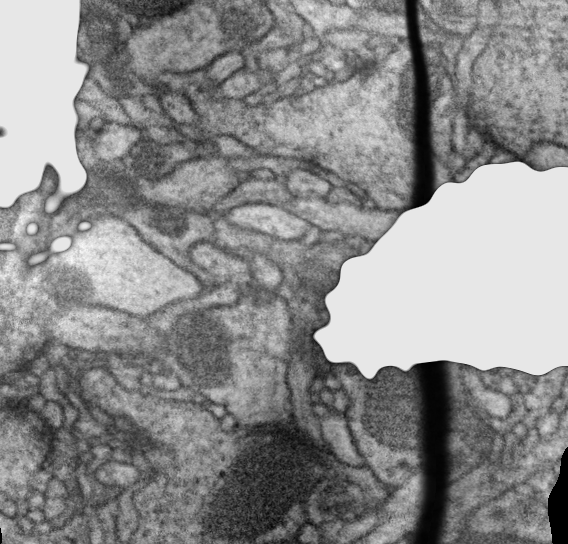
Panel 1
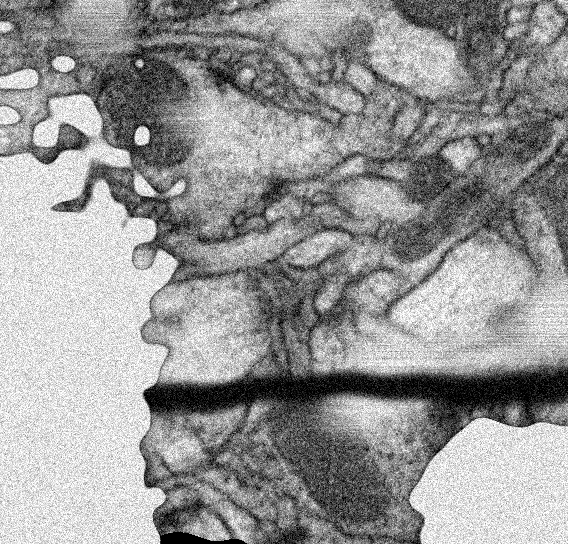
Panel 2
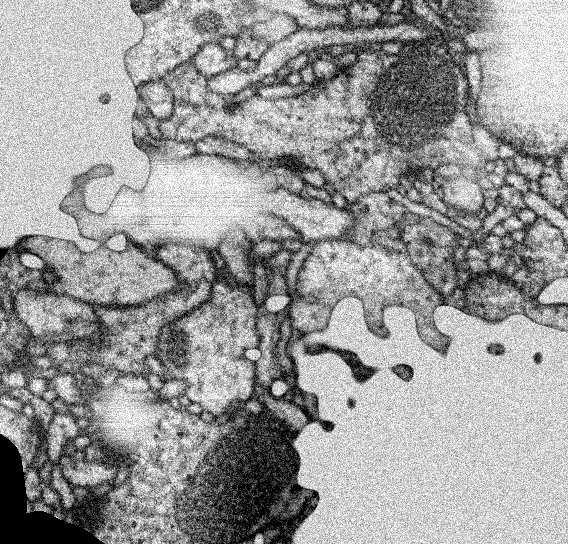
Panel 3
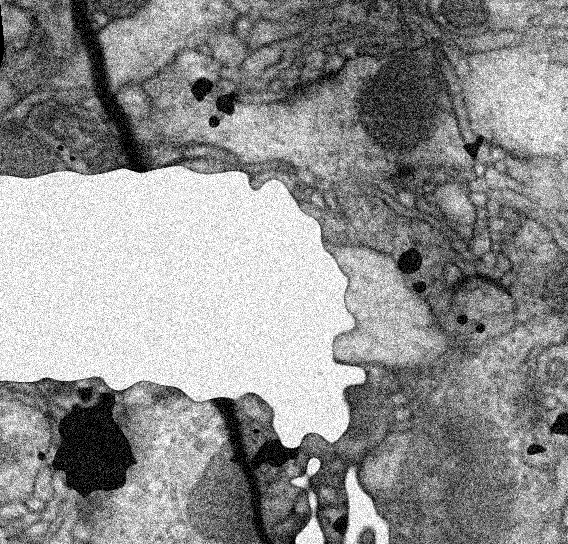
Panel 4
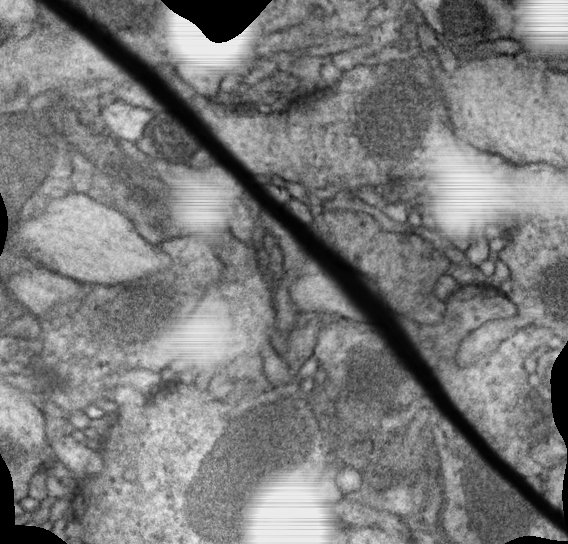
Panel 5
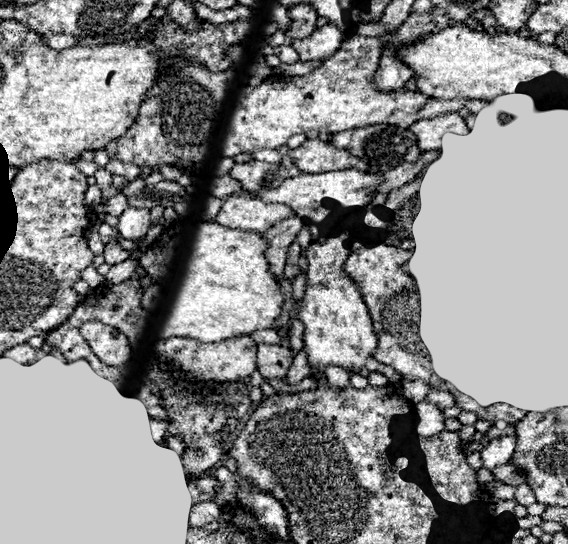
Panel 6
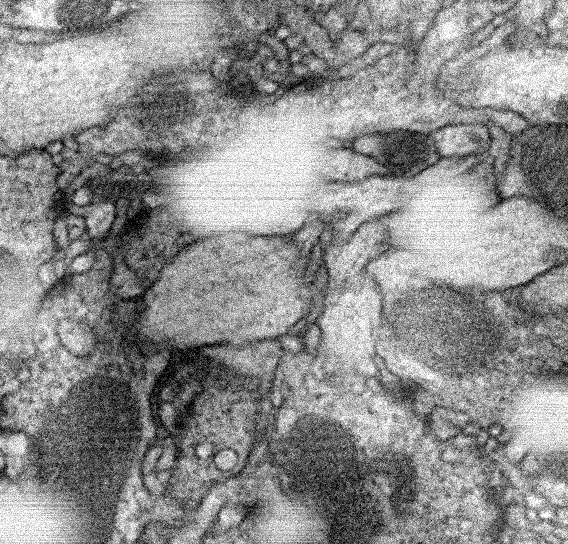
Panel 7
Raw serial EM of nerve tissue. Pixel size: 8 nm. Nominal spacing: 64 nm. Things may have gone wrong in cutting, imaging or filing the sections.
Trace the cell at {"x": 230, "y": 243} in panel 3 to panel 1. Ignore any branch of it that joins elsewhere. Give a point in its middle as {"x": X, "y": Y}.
{"x": 267, "y": 277}

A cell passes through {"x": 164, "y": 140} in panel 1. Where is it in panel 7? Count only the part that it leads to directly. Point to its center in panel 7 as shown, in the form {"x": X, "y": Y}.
{"x": 464, "y": 116}

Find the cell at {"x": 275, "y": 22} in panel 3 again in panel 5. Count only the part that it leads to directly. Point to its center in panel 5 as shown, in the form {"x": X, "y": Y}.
{"x": 300, "y": 36}

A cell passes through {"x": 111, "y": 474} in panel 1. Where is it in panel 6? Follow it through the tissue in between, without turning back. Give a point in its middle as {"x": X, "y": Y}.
{"x": 499, "y": 453}

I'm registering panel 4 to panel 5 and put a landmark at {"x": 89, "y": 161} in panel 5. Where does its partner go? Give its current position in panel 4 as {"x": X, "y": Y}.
{"x": 94, "y": 167}

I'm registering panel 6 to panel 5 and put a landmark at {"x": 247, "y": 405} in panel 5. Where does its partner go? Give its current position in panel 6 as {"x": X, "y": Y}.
{"x": 313, "y": 410}

